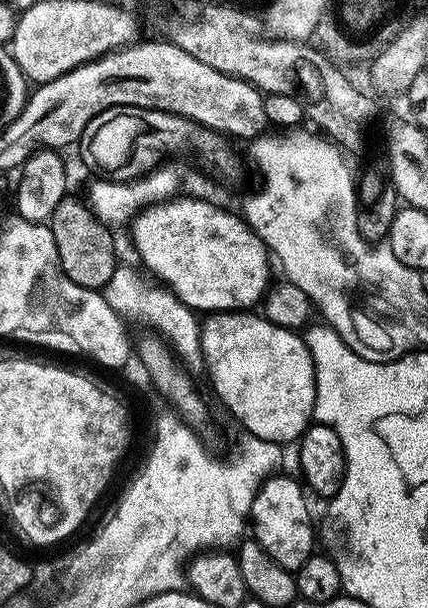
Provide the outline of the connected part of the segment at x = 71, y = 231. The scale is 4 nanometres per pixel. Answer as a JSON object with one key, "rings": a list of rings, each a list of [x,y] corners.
{"rings":[[[63,198],[49,221],[57,243],[58,259],[61,260],[62,271],[69,280],[81,287],[100,291],[107,286],[119,264],[119,259],[115,256],[115,240],[112,236],[114,233],[92,213],[84,201],[79,202],[73,198]]]}

